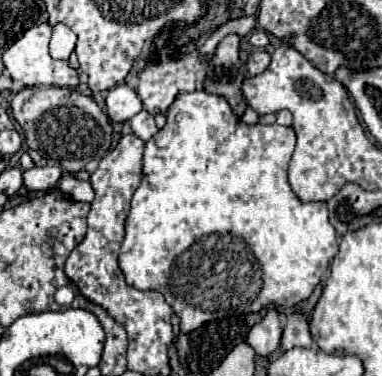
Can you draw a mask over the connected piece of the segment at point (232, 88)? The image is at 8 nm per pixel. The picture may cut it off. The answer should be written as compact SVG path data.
M231 34L225 36L207 68L207 76L203 82L203 90L209 94L217 94L227 98L229 106L233 108L233 114L241 120L243 112L247 108L243 94L241 94L241 82L245 78L245 68L239 60L239 36Z

